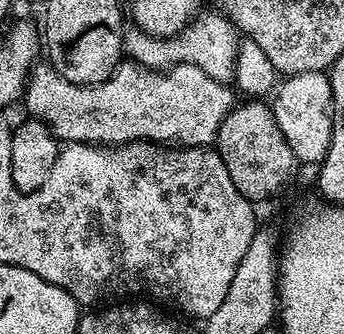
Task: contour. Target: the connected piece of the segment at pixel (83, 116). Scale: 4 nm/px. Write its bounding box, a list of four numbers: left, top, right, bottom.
[24,60,236,147]

